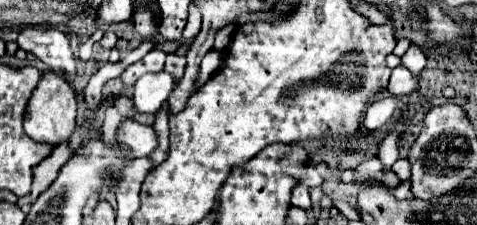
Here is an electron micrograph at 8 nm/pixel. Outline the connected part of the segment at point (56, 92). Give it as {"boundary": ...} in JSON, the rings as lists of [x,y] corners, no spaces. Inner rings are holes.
{"boundary":[[[46,73],[40,79],[38,87],[34,89],[30,103],[26,107],[24,133],[28,133],[28,137],[34,139],[36,143],[46,143],[46,145],[58,147],[58,145],[70,141],[74,127],[76,127],[76,97],[74,97],[72,87],[68,85],[64,75]]]}

